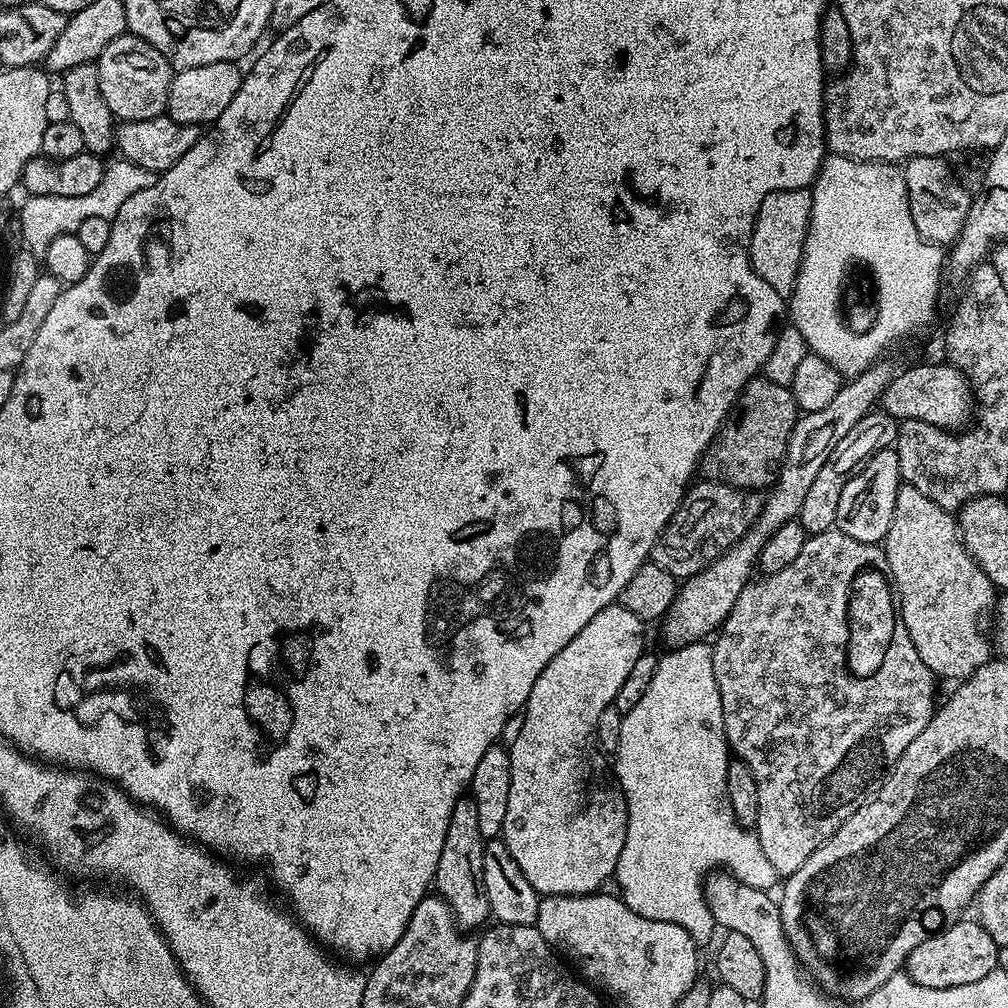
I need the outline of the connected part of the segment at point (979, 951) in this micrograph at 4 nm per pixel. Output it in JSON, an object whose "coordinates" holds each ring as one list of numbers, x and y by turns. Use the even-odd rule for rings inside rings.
{"coordinates":[[962,918,954,926,926,938,926,942,918,942,918,946,910,950,906,971,914,982,931,988,966,986,966,982,978,982,978,978,986,978,986,974,998,967,1000,948,994,938,990,938,975,919,968,919]]}

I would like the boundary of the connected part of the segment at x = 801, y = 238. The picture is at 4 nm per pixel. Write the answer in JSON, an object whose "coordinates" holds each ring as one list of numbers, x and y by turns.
{"coordinates":[[779,188,762,200,752,227,749,260,753,270,764,282,769,283,779,296,789,297,797,282,801,268,802,250,809,228,812,209,812,191,807,188]]}

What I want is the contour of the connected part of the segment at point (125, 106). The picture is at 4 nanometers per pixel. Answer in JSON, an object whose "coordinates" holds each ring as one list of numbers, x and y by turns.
{"coordinates":[[131,34,114,38,114,42,102,50,95,65,102,98,106,98,106,106,110,106,117,121,142,122,146,118,165,115,174,69,168,59,150,46,150,42]]}

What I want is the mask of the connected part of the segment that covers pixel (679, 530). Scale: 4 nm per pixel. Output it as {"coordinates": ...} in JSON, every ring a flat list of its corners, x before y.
{"coordinates":[[701,479,689,487,688,495,654,542,651,563,662,566,677,581,698,574,723,552,730,550,751,530,764,508,765,497,759,491,736,488,718,480]]}

